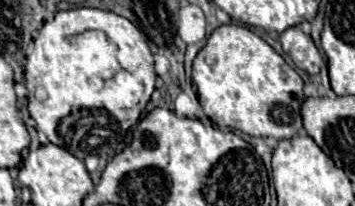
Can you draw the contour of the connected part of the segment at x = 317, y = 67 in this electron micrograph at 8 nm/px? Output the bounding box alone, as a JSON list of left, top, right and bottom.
[278,26,325,76]

